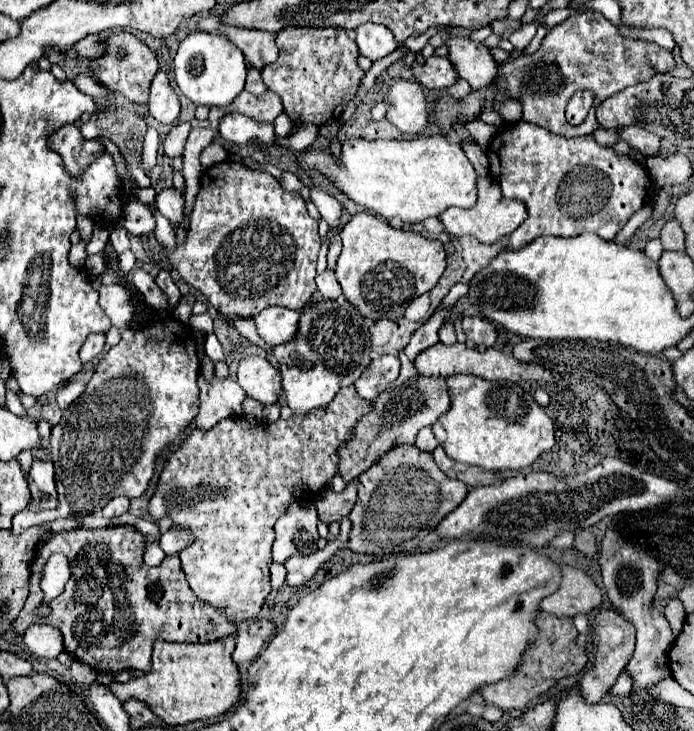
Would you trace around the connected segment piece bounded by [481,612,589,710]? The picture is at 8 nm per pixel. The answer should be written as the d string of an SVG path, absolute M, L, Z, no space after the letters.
M539 612L537 626L539 626L539 636L535 644L525 652L523 664L519 664L519 672L515 672L513 678L505 678L505 680L499 680L495 684L481 688L481 694L487 704L495 704L503 710L525 708L537 696L545 694L551 686L555 686L561 678L573 676L585 668L589 658L587 658L587 652L579 648L575 642L579 632L573 626L573 618L557 618L547 612Z

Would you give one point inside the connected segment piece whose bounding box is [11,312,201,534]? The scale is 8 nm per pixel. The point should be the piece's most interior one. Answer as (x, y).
(144, 392)

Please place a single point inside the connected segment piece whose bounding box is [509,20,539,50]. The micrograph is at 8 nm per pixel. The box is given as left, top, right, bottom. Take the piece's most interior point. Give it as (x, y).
(521, 38)

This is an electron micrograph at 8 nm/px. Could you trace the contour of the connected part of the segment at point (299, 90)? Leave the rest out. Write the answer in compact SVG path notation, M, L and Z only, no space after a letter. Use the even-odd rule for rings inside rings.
M285 28L283 32L277 34L275 42L279 46L279 58L273 64L267 64L261 70L261 76L265 86L281 96L283 112L289 116L289 120L293 124L311 122L315 126L321 126L331 118L339 118L347 108L349 100L355 98L355 92L359 90L361 78L365 74L357 66L359 48L355 40L351 40L345 30L337 30L337 28Z

